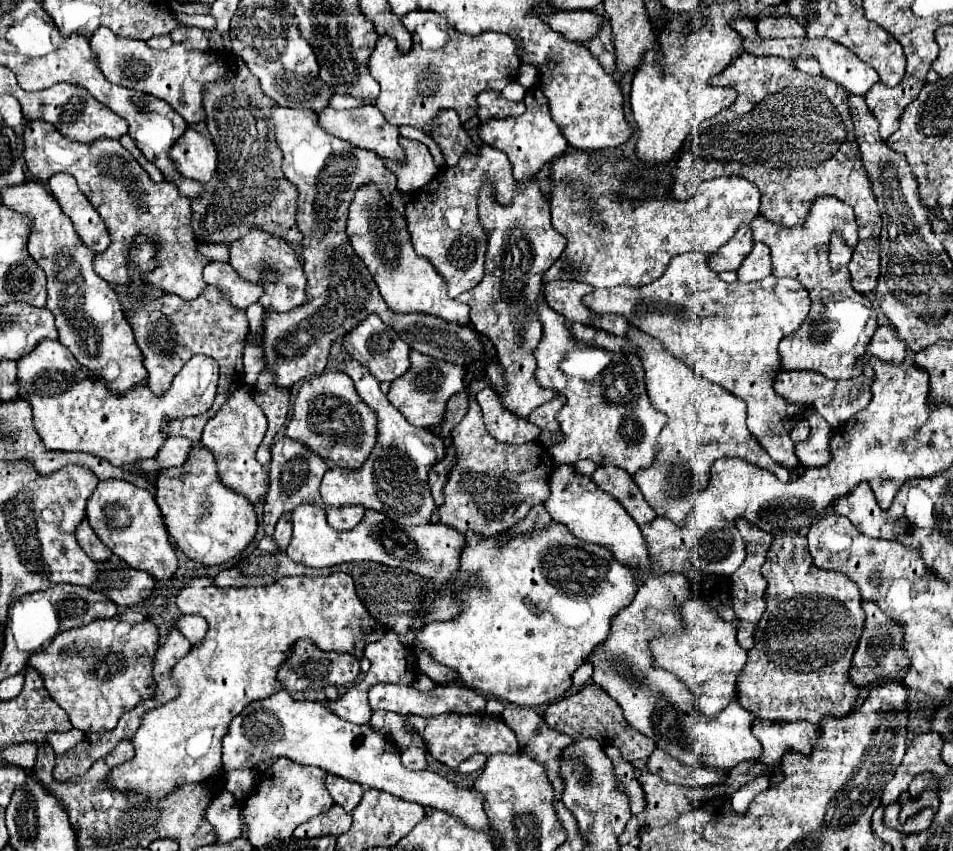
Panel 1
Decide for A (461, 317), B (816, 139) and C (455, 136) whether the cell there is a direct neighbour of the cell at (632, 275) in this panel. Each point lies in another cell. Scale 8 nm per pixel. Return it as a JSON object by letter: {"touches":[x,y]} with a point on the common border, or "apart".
{"A":"apart","B":{"touches":[744,179]},"C":"apart"}

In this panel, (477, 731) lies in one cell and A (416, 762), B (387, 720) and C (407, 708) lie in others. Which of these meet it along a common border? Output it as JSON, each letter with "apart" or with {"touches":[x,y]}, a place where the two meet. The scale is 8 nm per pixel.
{"A":{"touches":[425,747]},"B":{"touches":[411,728]},"C":{"touches":[445,713]}}

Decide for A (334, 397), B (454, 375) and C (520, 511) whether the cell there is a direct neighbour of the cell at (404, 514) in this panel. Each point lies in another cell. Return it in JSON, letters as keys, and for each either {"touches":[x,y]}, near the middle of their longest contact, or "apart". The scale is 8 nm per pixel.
{"A":{"touches":[375,421]},"B":{"touches":[404,415]},"C":{"touches":[433,513]}}

